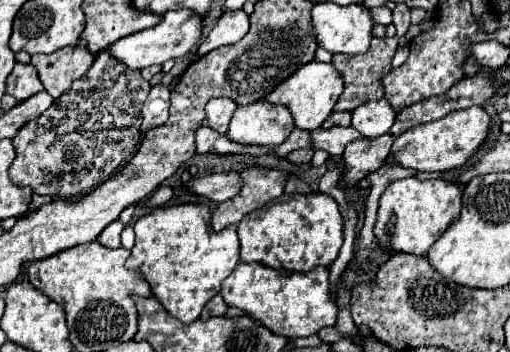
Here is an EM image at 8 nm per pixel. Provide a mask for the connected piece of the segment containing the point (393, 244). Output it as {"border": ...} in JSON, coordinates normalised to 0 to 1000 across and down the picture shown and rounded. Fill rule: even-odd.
{"border":[[[792,506],[769,517],[753,551],[745,557],[741,619],[733,636],[737,682],[749,705],[765,705],[769,716],[800,716],[816,727],[835,727],[843,699],[871,665],[871,653],[898,619],[902,608],[902,534],[886,517],[871,511],[820,511]],[[765,619],[776,619],[769,636]]]}

